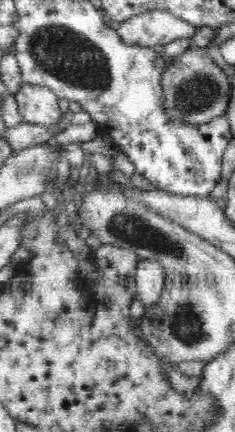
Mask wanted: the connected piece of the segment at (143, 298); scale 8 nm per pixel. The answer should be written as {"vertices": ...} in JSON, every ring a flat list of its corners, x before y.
{"vertices":[[141,259,135,269,135,280,134,298,147,307,153,307,164,287,164,266,159,261]]}

